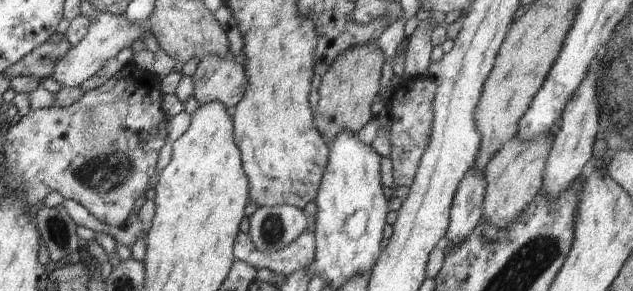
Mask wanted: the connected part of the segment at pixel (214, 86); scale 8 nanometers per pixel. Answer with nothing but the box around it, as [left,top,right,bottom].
[193,52,246,108]

